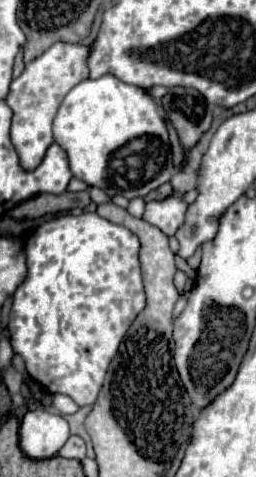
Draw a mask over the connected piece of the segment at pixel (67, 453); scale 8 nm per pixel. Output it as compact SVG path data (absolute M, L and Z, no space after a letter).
M70 435L68 441L62 445L62 449L58 451L60 457L66 457L66 459L84 459L86 457L86 445L84 445L84 439L78 437L78 435Z

